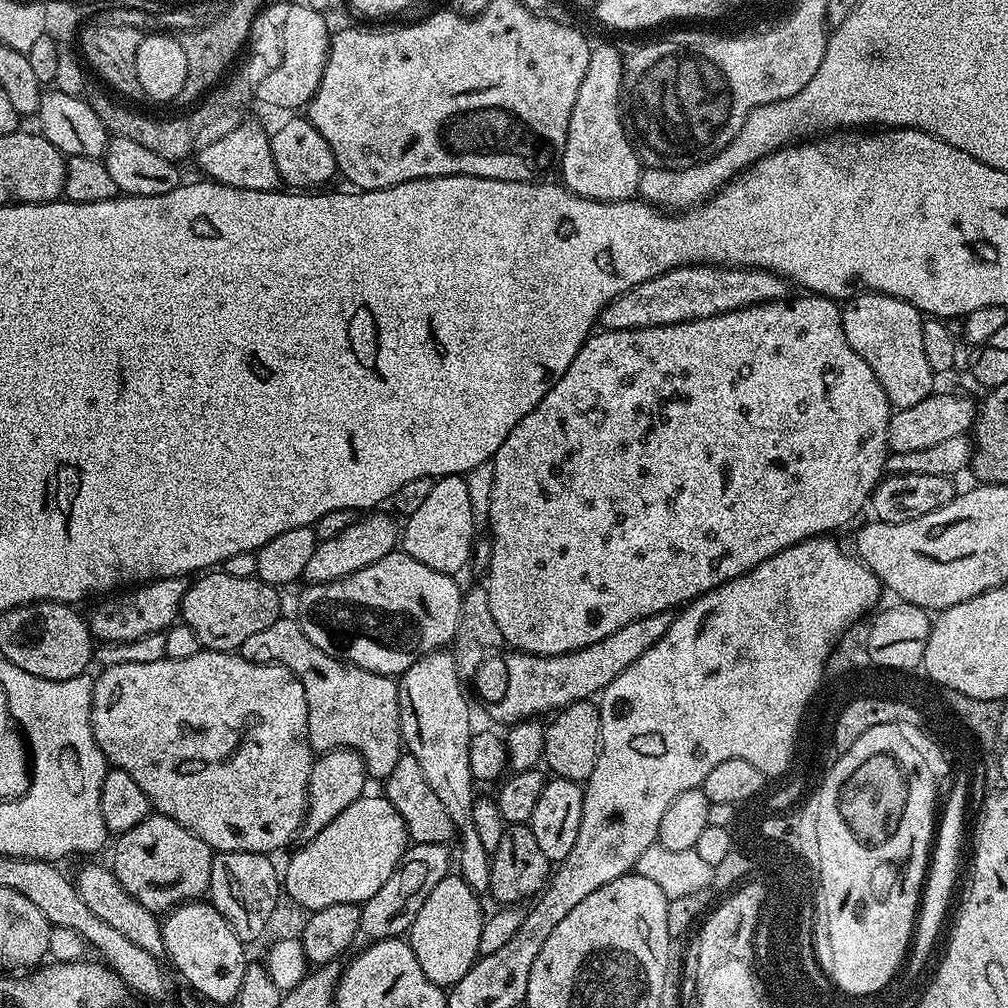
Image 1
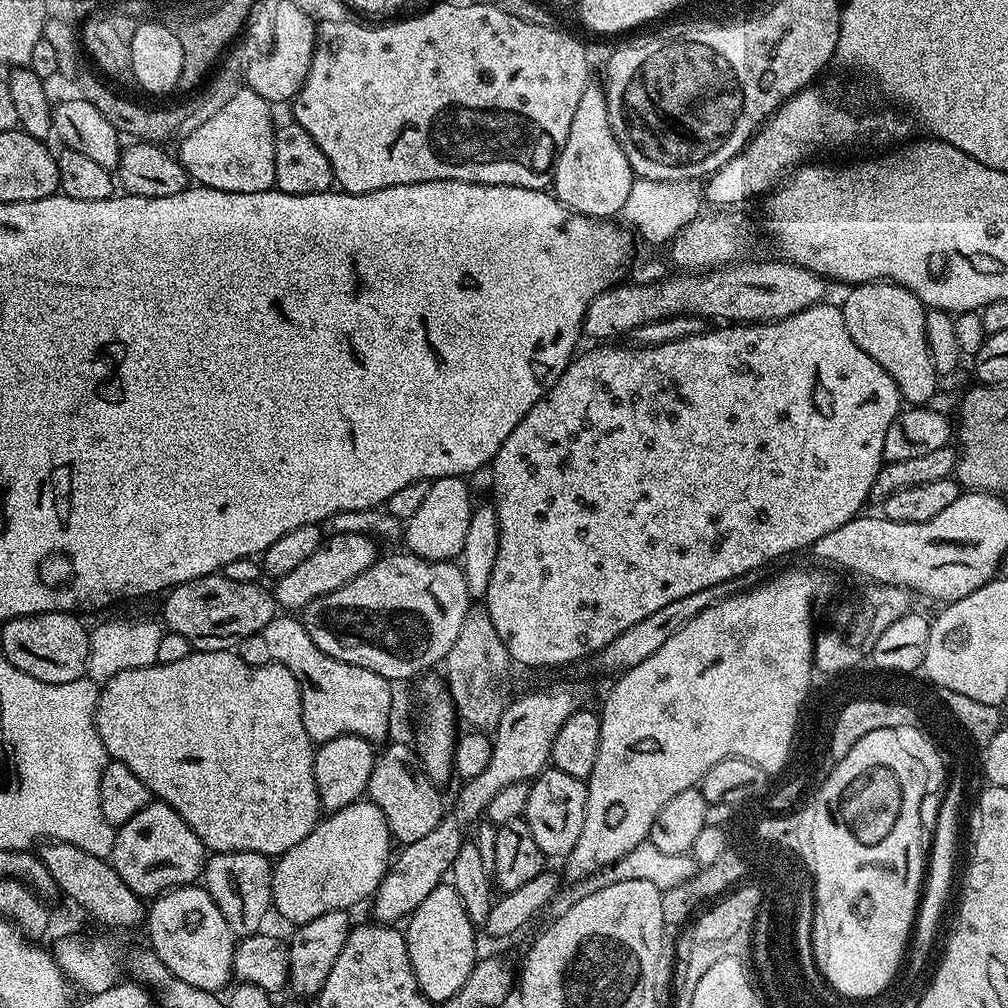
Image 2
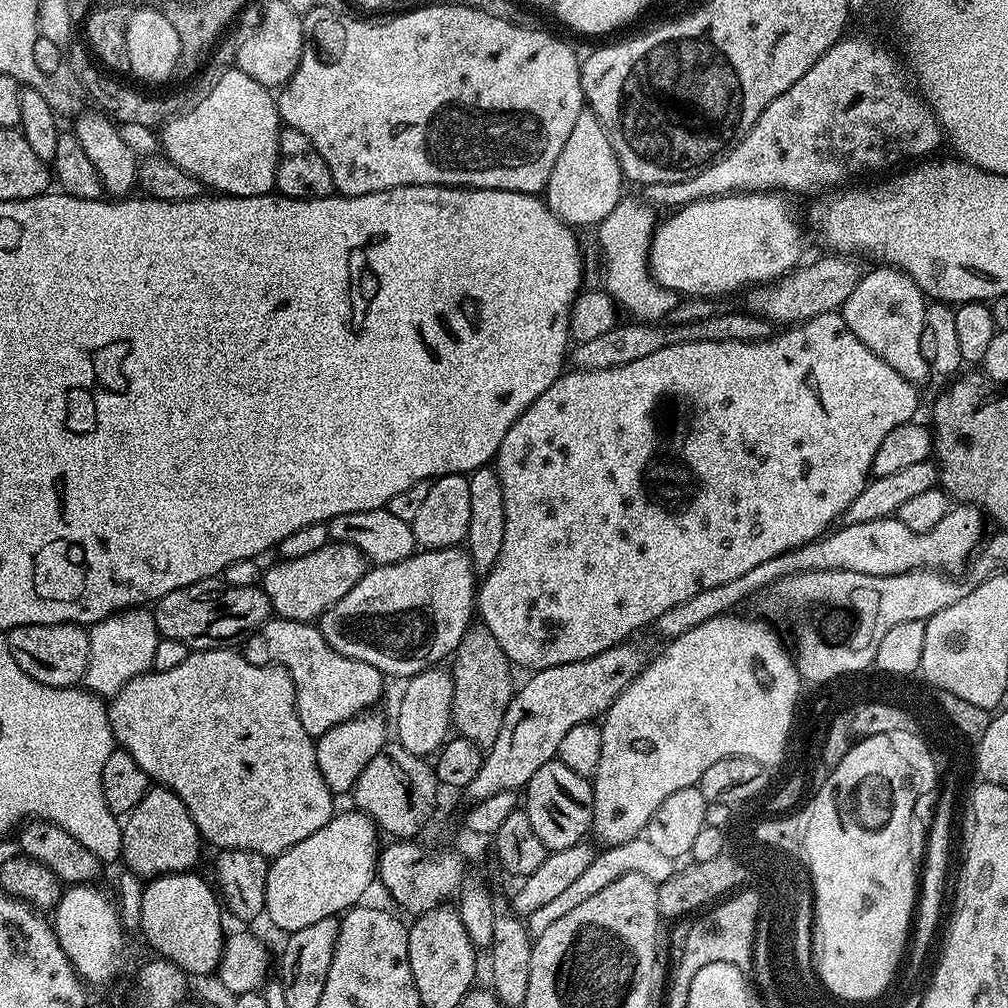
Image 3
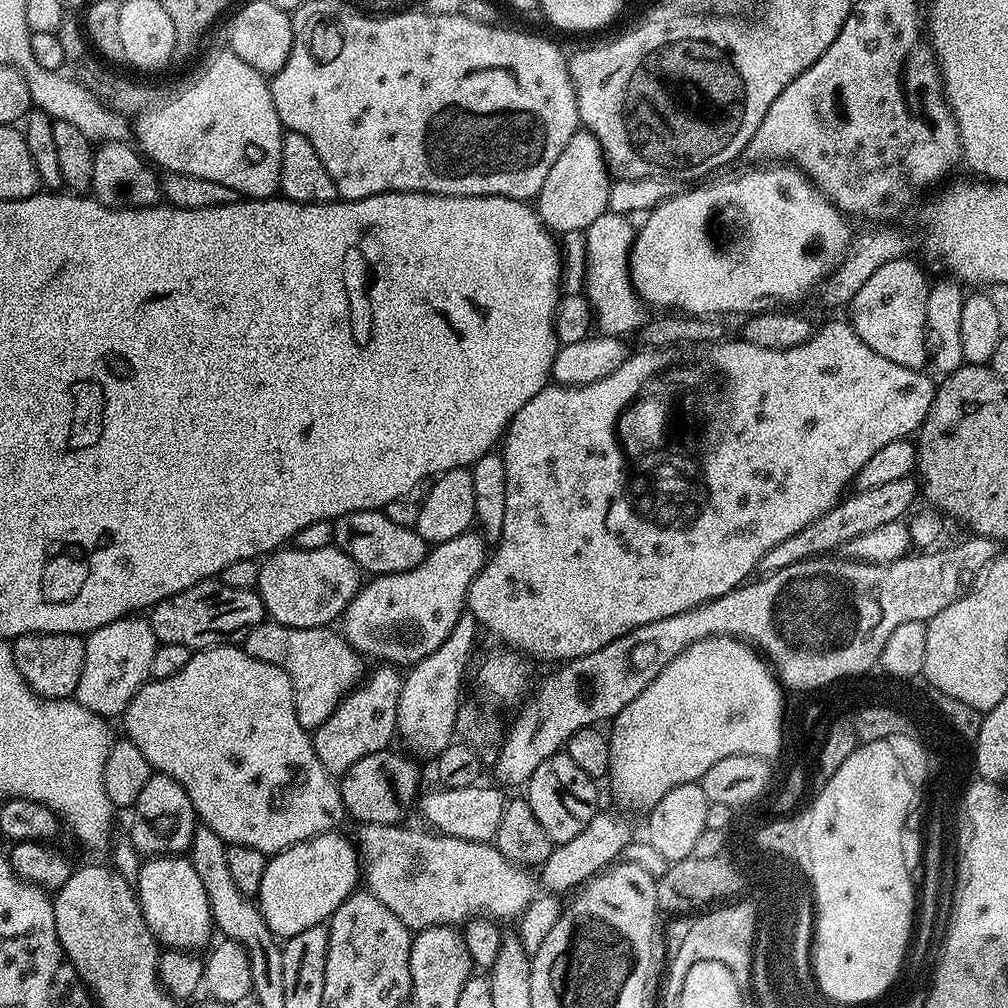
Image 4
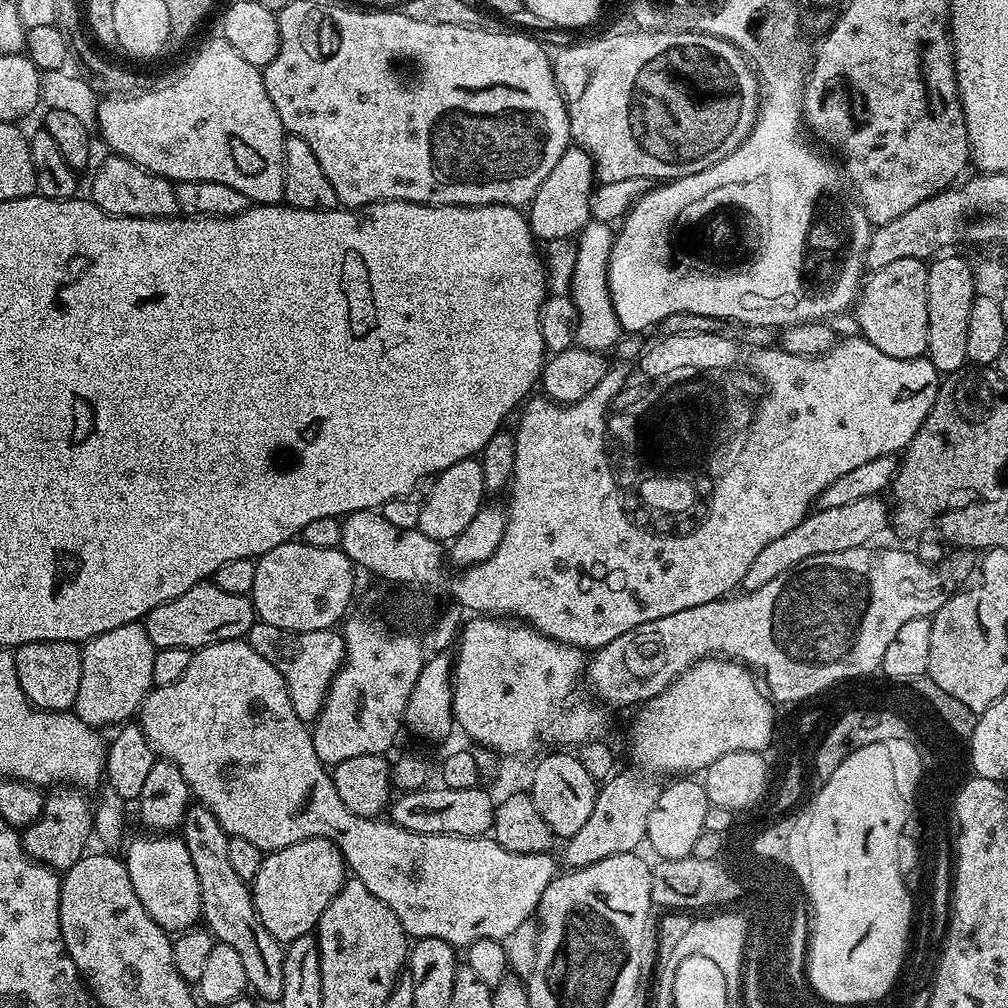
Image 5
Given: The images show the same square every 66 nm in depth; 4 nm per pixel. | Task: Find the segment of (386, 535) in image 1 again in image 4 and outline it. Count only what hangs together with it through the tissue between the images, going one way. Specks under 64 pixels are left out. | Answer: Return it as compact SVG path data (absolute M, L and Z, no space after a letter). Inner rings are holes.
M284 546L265 555L259 561L259 572L255 591L260 593L265 613L275 623L294 626L295 628L323 628L331 625L331 620L339 621L346 606L353 600L362 587L362 573L347 552L335 546L322 550L302 550L295 546Z

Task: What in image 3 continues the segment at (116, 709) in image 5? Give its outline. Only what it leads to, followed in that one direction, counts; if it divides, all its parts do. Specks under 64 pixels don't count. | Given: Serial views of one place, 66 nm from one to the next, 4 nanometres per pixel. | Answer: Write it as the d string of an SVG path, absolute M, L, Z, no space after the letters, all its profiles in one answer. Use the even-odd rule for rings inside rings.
M144 606L125 608L123 612L102 618L97 624L91 625L87 633L90 654L82 684L97 698L116 696L126 682L149 671L154 662L154 649L162 639L153 613Z

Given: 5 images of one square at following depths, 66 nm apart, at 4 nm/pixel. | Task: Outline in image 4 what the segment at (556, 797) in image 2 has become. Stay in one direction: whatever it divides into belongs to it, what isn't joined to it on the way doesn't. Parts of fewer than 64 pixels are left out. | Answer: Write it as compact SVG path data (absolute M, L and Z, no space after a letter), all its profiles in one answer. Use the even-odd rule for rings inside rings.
M557 754L546 758L538 770L529 778L526 785L526 799L530 810L534 810L534 818L538 818L542 830L552 839L553 845L570 842L570 838L578 838L582 830L594 818L598 811L596 805L596 784L586 770L575 765L574 760L566 754Z

